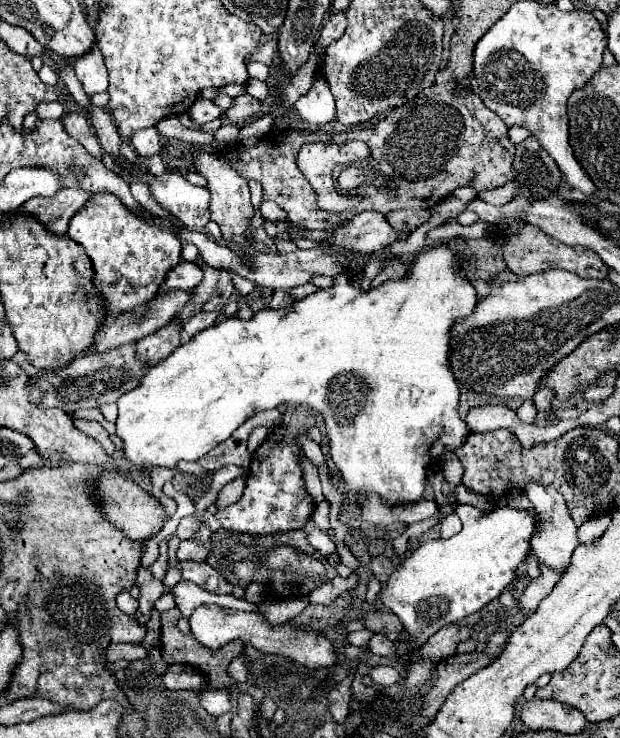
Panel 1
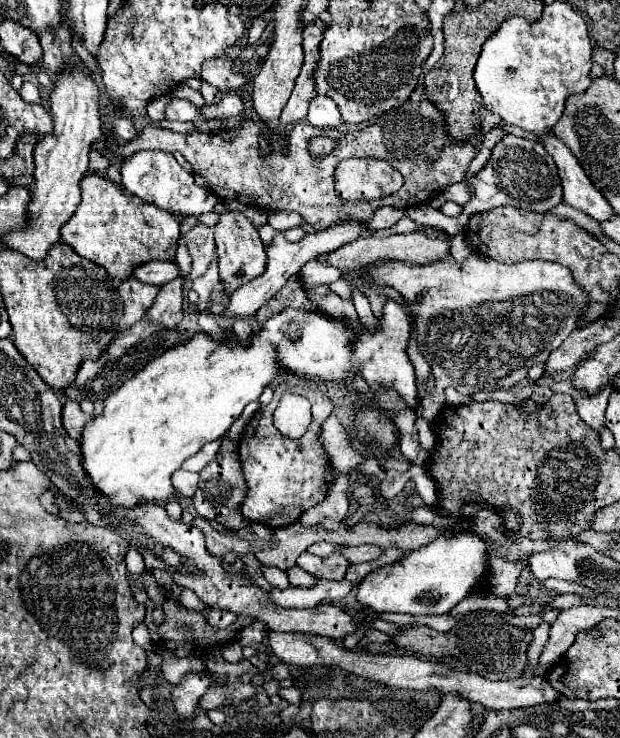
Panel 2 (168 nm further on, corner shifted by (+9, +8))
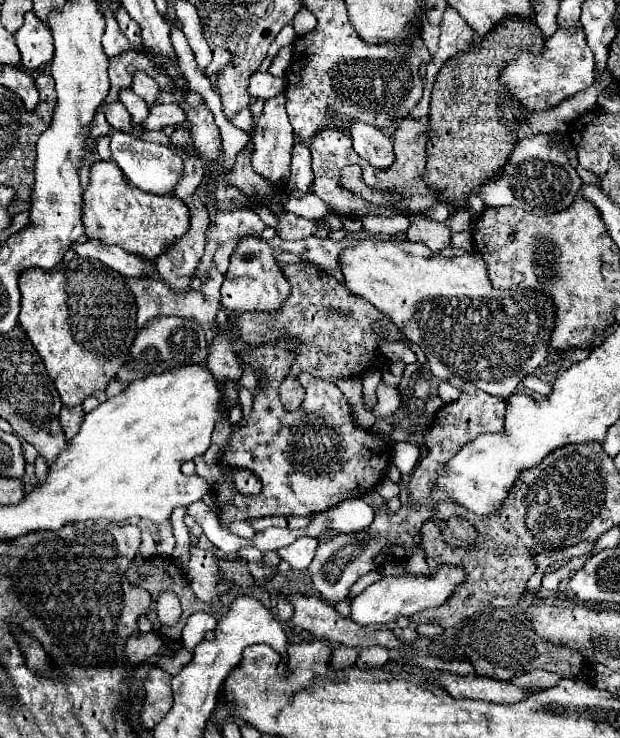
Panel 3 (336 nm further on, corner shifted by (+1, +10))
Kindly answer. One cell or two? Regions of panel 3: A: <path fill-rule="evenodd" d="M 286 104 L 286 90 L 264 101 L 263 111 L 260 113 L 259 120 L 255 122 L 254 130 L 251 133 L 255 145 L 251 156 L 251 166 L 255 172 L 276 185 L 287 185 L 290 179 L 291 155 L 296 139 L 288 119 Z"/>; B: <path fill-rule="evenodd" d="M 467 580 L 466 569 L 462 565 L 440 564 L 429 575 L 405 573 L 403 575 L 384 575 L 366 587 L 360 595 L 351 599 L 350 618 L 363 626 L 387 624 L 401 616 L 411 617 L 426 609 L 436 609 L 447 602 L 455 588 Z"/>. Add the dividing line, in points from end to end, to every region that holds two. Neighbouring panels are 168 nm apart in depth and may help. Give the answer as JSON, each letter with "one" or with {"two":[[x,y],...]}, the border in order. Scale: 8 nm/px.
{"A":"one","B":"one"}

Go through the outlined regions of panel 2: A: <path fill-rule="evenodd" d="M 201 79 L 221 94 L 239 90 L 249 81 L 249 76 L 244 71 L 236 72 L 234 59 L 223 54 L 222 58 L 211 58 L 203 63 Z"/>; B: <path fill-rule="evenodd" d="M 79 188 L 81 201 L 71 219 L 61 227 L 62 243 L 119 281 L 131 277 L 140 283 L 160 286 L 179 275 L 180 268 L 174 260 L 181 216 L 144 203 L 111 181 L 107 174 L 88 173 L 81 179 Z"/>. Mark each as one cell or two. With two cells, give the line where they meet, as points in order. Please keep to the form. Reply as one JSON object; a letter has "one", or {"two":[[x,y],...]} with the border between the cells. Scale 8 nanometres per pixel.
{"A":"one","B":{"two":[[173,262],[161,259],[146,261],[138,265],[130,273],[130,276]]}}

